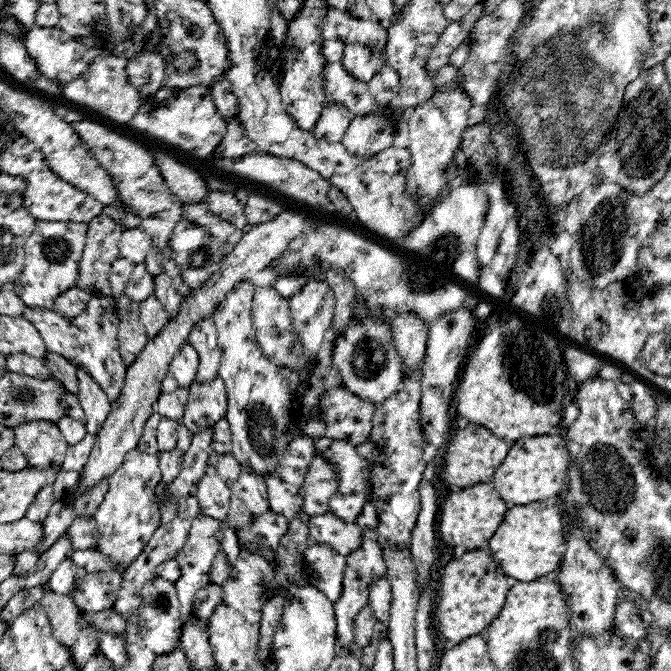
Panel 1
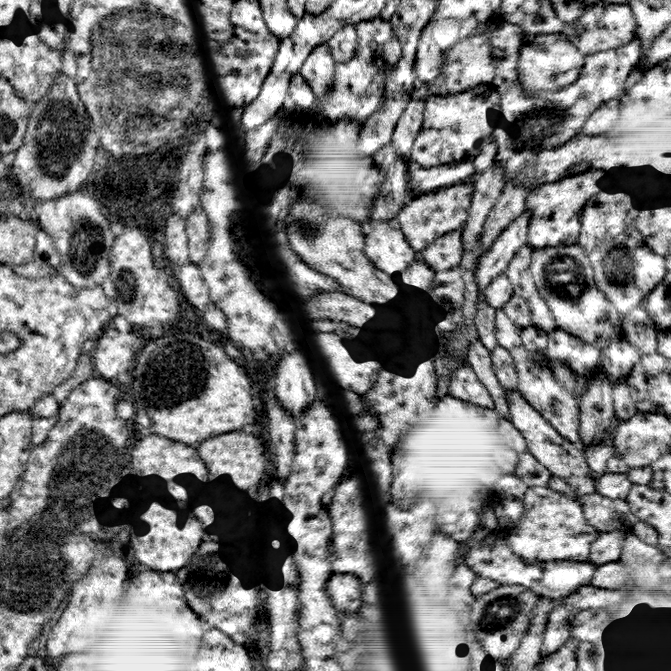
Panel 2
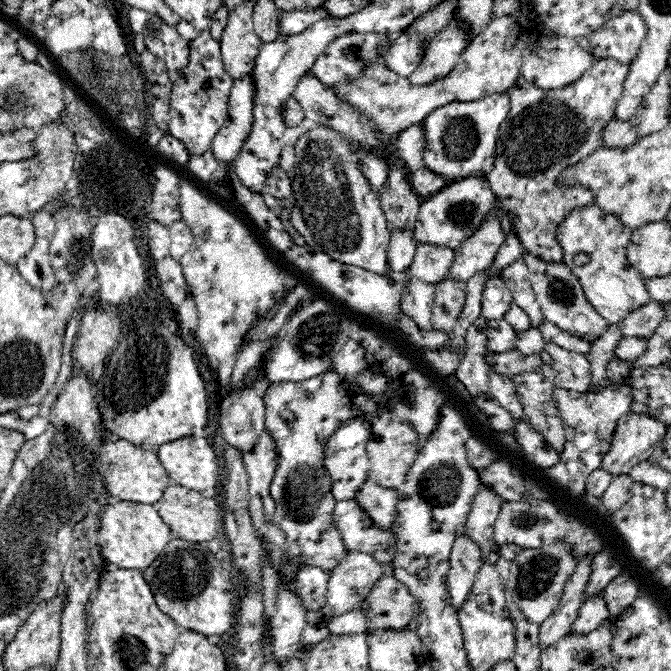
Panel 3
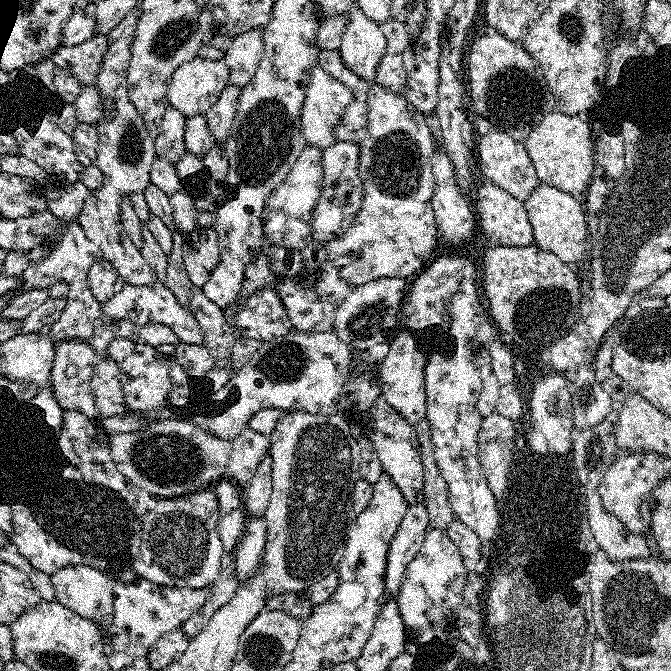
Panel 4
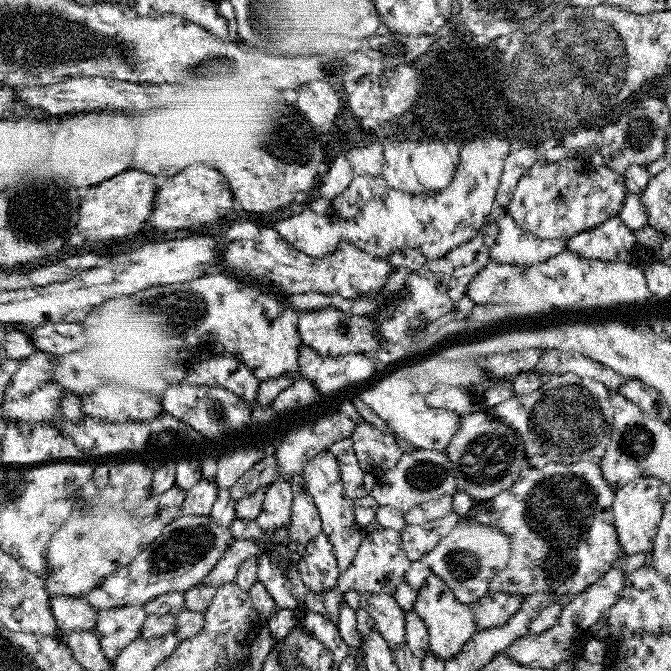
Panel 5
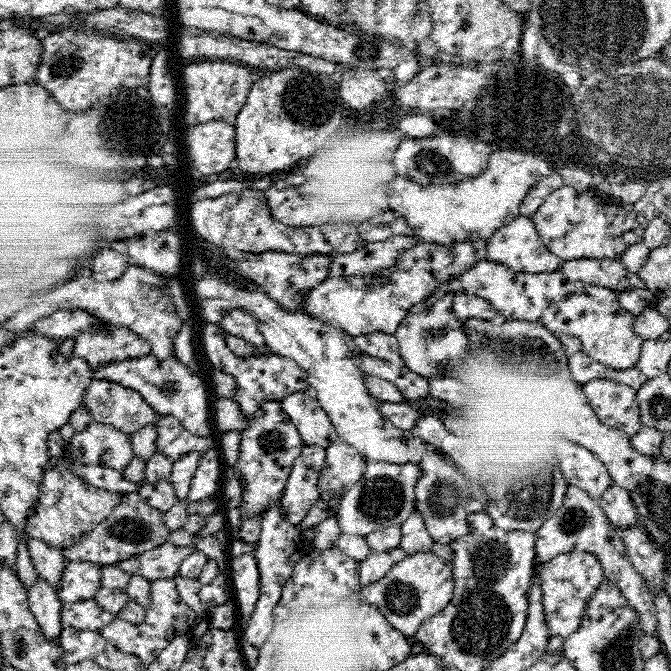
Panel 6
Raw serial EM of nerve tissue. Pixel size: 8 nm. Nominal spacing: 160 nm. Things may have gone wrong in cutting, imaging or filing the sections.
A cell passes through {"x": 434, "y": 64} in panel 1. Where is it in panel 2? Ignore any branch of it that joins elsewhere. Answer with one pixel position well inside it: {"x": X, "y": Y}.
{"x": 212, "y": 24}

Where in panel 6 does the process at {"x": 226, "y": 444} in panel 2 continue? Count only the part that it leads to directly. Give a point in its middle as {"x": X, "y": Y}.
{"x": 206, "y": 149}

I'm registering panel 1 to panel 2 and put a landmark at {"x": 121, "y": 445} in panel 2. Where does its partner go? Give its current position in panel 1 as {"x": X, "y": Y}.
{"x": 580, "y": 449}

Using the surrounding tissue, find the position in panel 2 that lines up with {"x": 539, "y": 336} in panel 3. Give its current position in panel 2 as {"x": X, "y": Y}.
{"x": 541, "y": 331}

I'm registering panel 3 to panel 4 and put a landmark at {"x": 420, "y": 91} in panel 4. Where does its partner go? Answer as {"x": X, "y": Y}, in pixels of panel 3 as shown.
{"x": 278, "y": 570}

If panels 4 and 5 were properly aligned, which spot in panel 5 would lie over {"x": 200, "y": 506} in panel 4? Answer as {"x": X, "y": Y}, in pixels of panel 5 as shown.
{"x": 526, "y": 420}

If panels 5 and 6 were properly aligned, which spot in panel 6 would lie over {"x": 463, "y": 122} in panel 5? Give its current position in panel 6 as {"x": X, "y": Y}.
{"x": 506, "y": 141}

